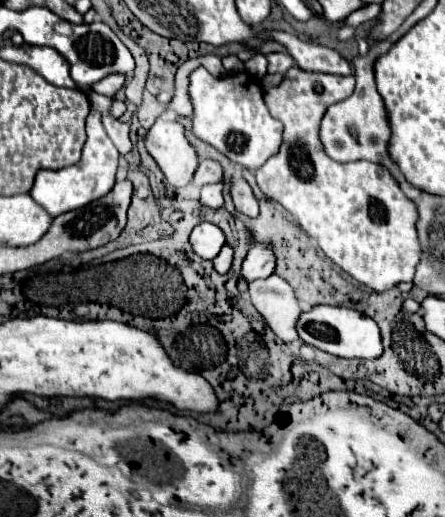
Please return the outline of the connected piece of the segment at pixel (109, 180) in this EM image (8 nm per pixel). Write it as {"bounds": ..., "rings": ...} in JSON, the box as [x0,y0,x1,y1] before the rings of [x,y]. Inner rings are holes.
{"bounds":[29,116,119,216],"rings":[[[87,116],[87,142],[83,148],[83,156],[77,164],[61,168],[61,170],[39,170],[29,190],[29,196],[47,210],[49,216],[57,216],[75,208],[83,208],[97,198],[103,198],[115,184],[119,152],[115,144],[109,140],[101,116]]]}

